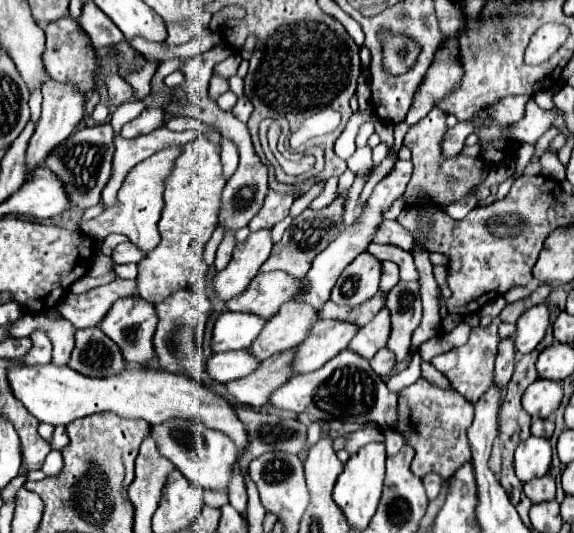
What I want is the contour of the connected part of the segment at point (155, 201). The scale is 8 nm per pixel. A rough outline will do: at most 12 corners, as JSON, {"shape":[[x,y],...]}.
{"shape":[[180,145],[130,169],[116,203],[82,221],[92,239],[124,233],[150,253]]}

